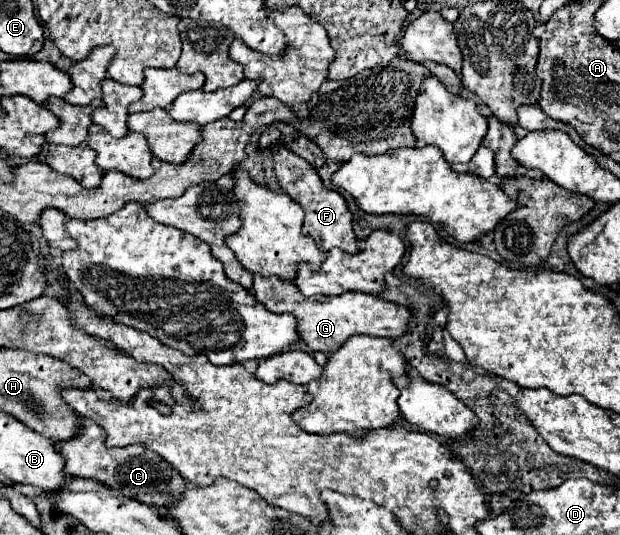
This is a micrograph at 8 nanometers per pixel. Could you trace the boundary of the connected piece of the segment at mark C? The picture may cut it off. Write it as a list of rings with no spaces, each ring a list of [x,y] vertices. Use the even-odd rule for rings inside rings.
[[[81,419],[81,435],[75,439],[57,443],[59,451],[65,455],[65,473],[69,477],[83,477],[83,479],[95,479],[111,489],[123,491],[125,497],[135,499],[145,505],[165,507],[173,495],[181,495],[185,487],[191,487],[165,459],[161,459],[155,451],[149,451],[145,445],[129,445],[123,449],[109,449],[105,447],[105,431],[93,423],[91,419]]]

